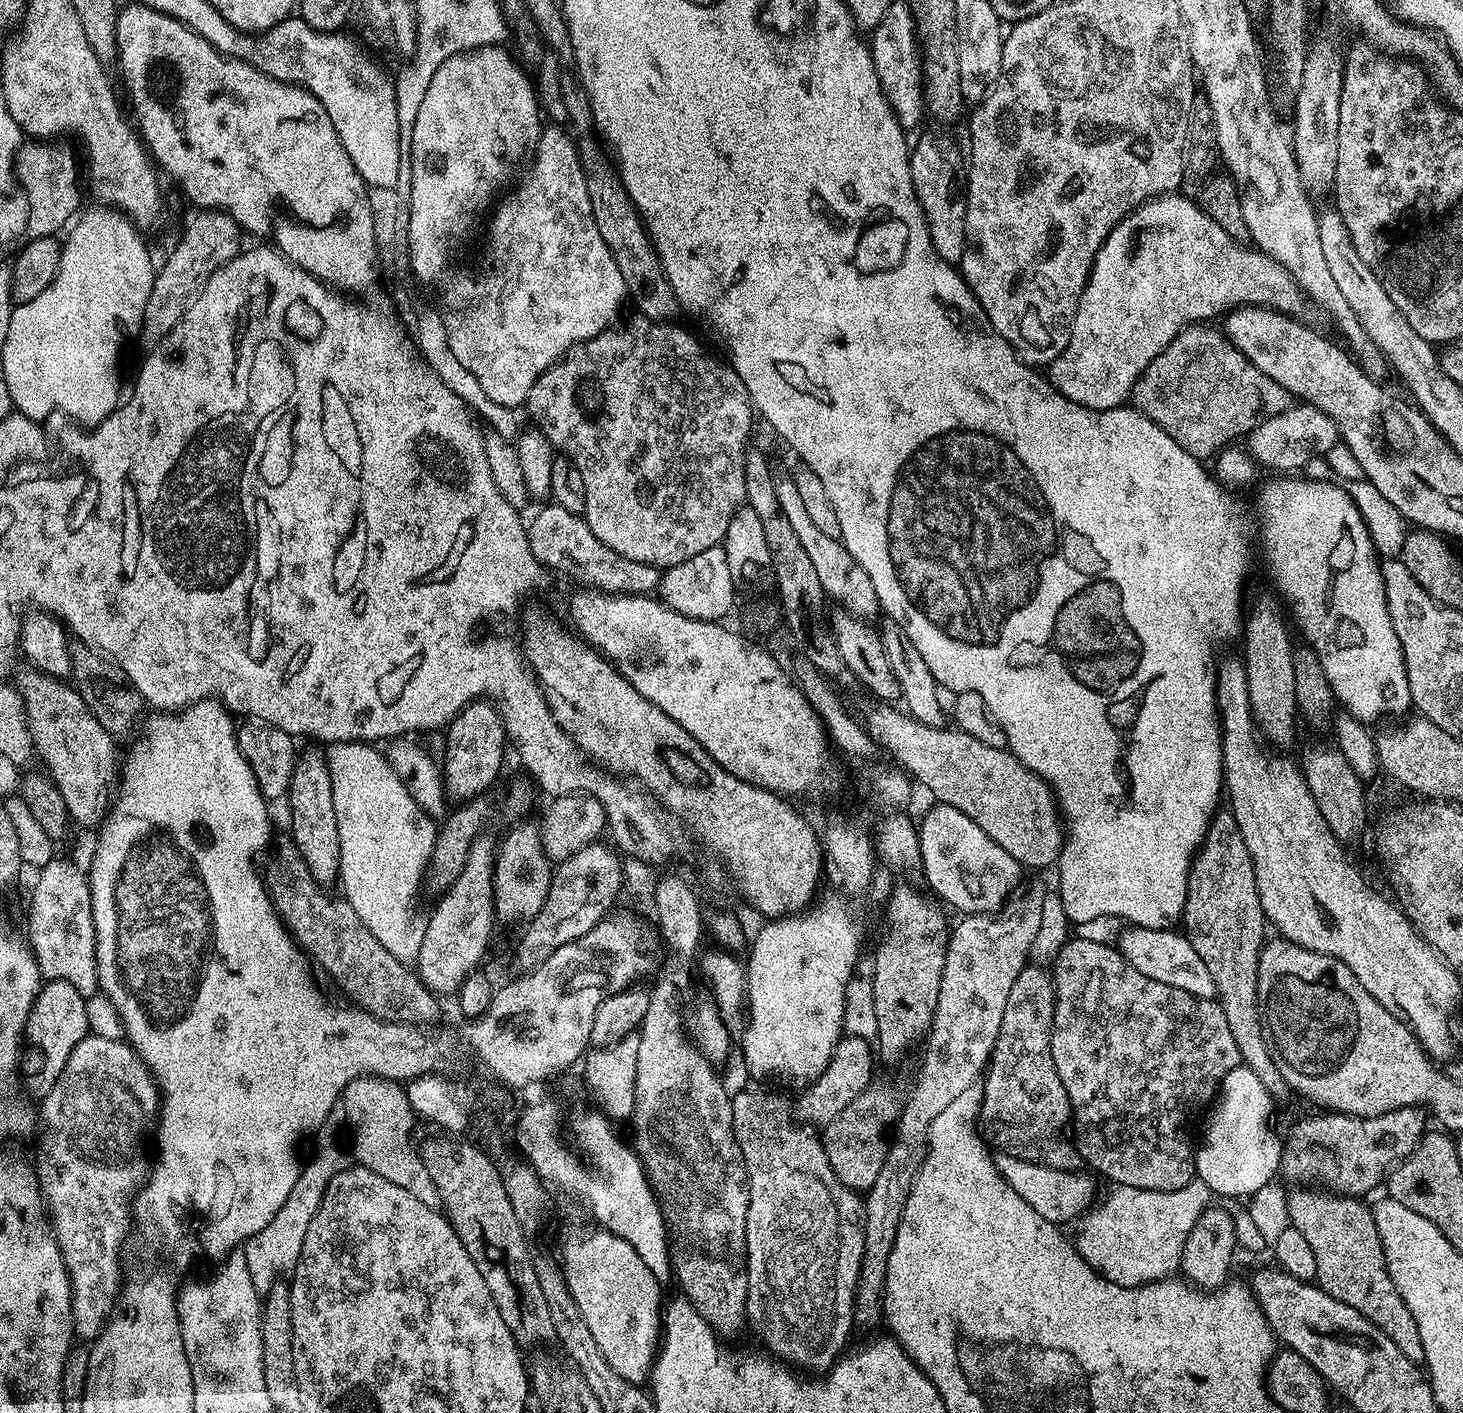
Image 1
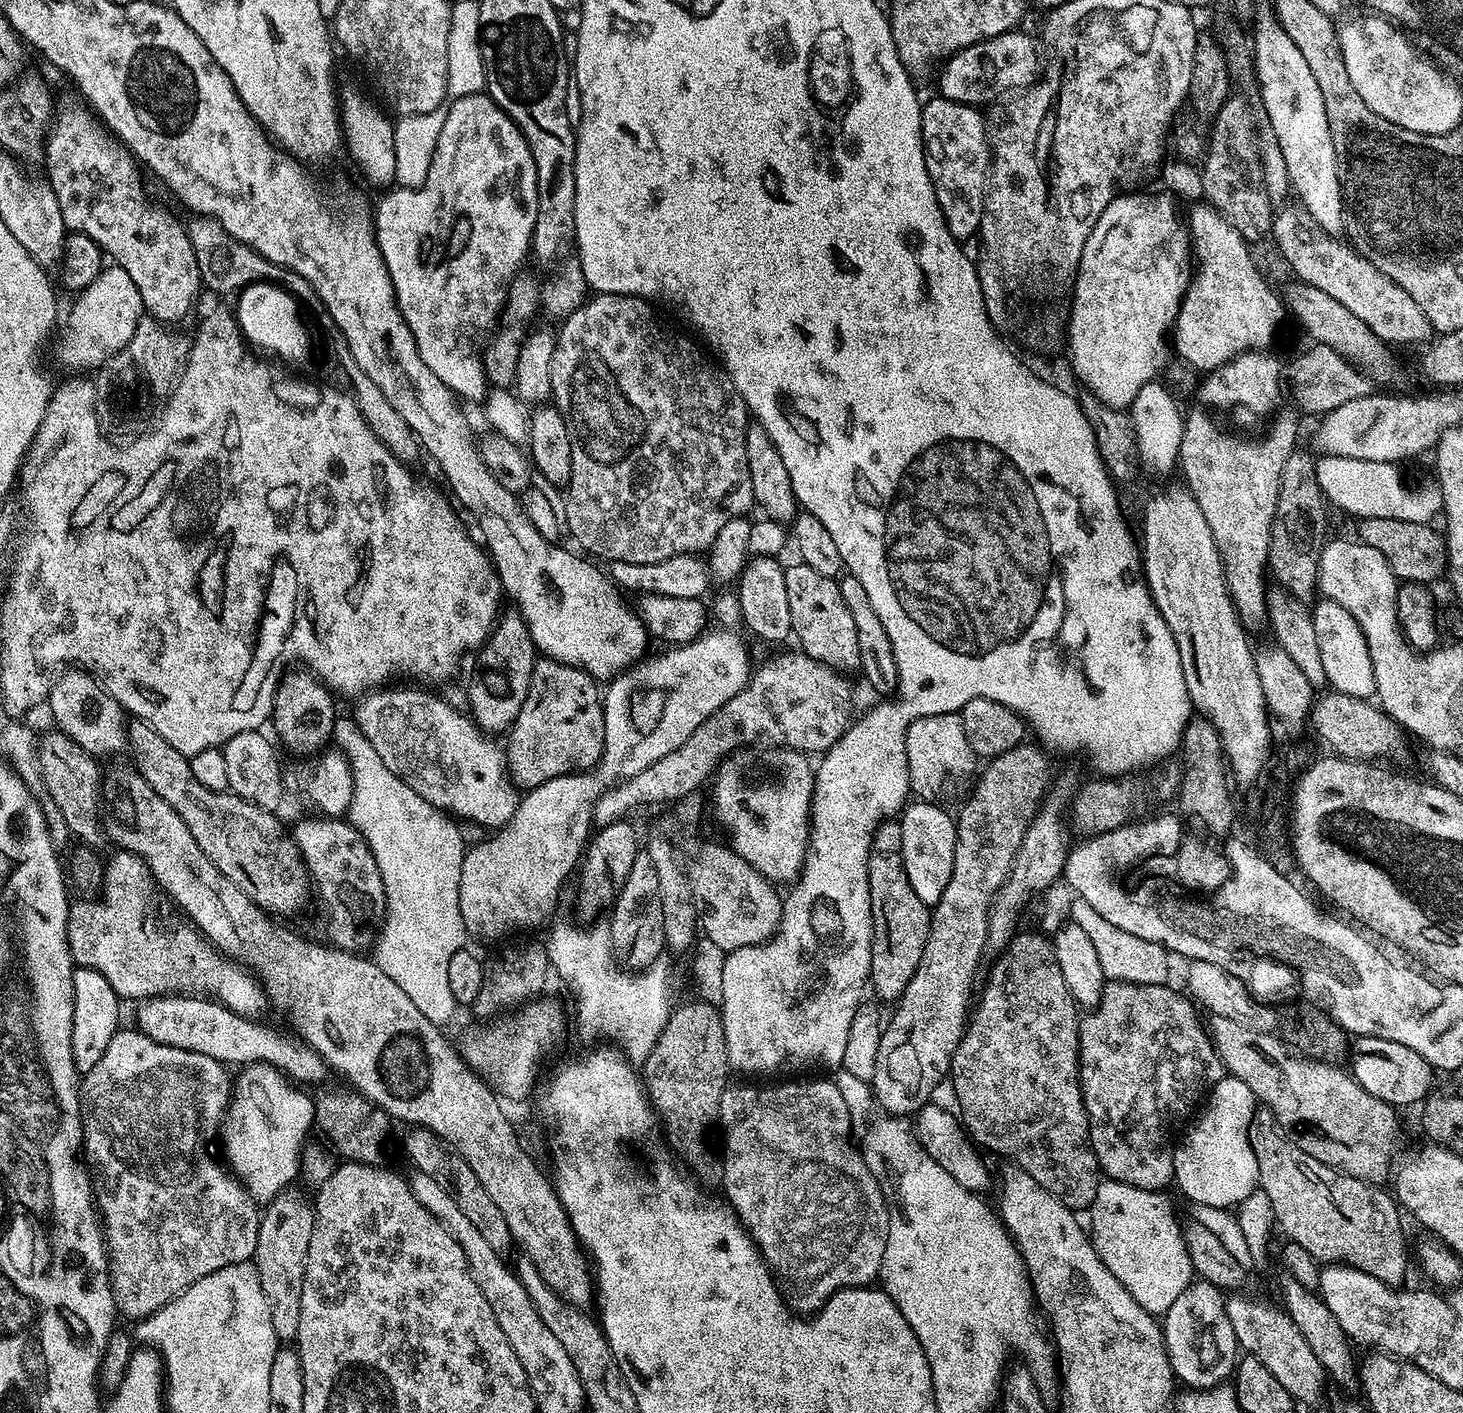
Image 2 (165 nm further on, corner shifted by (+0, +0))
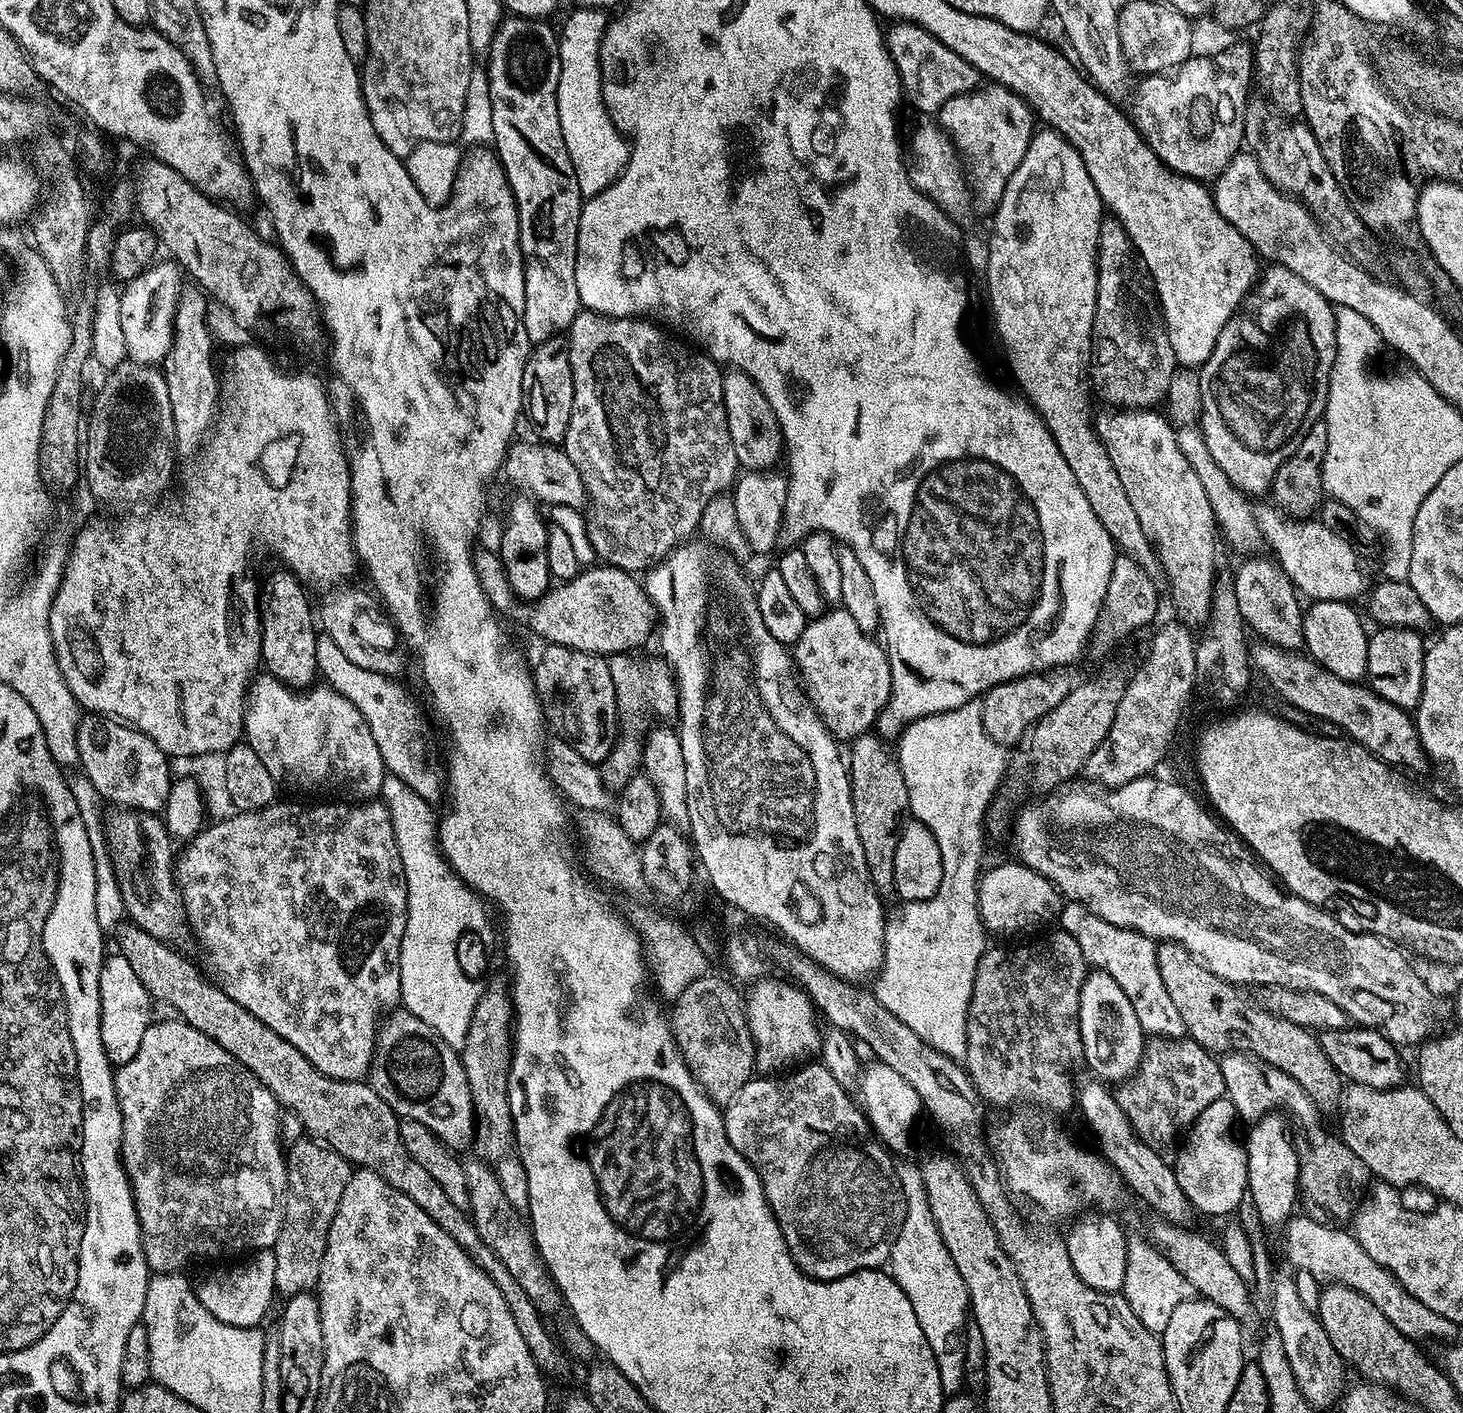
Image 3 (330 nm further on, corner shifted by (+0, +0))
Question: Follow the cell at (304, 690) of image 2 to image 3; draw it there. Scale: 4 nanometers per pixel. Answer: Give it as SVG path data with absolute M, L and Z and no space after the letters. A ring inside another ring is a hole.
M287 570L272 572L264 580L264 589L260 592L260 659L267 675L278 678L287 688L307 690L317 683L318 673L315 662L315 642L318 624L314 619L314 604L308 601L305 587Z

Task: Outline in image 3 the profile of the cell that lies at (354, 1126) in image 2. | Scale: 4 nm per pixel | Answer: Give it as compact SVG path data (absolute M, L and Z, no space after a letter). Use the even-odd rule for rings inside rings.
M128 926L120 940L118 952L126 958L126 962L130 962L134 974L138 974L138 982L146 986L153 1001L160 1003L161 1000L169 1004L176 1011L173 1013L185 1024L194 1026L194 1030L202 1030L202 1034L218 1042L222 1050L242 1062L242 1066L253 1072L267 1086L270 1094L274 1094L281 1109L288 1111L289 1108L293 1112L291 1115L302 1124L304 1132L311 1139L333 1148L342 1159L356 1168L365 1168L378 1174L390 1186L394 1186L394 1190L406 1194L406 1198L422 1206L422 1210L426 1210L426 1214L430 1214L430 1218L434 1218L434 1222L438 1222L438 1226L442 1226L442 1230L446 1230L446 1234L450 1234L450 1238L462 1246L464 1253L487 1274L490 1282L498 1286L498 1294L506 1298L506 1306L541 1373L549 1381L570 1379L573 1365L558 1347L557 1341L554 1338L552 1341L544 1326L544 1318L530 1294L526 1294L518 1278L506 1270L498 1254L494 1254L494 1250L482 1242L482 1234L478 1234L467 1211L453 1197L448 1196L446 1190L442 1190L442 1186L424 1166L410 1158L400 1137L401 1117L390 1110L382 1098L378 1098L371 1083L335 1080L322 1074L302 1053L294 1050L286 1038L274 1034L270 1026L258 1022L250 1010L238 1006L238 1002L224 993L223 988L210 980L208 982L190 961L179 956L172 948L175 947L165 941L155 940L135 926Z

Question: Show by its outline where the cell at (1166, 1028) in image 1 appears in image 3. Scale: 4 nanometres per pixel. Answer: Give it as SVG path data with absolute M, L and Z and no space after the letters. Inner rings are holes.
M1152 1038L1145 1043L1144 1056L1136 1068L1136 1075L1129 1076L1123 1081L1115 1089L1114 1095L1126 1118L1130 1118L1138 1138L1142 1138L1142 1142L1146 1142L1146 1146L1150 1146L1150 1150L1158 1153L1163 1160L1171 1161L1177 1154L1178 1141L1182 1133L1192 1127L1195 1120L1212 1102L1225 1095L1220 1061L1194 1039Z

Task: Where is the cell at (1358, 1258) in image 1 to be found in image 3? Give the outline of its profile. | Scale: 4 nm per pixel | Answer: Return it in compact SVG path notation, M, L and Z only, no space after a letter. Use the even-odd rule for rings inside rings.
M1230 1052L1221 1055L1219 1061L1226 1097L1233 1102L1241 1121L1255 1122L1267 1112L1288 1108L1292 1145L1296 1147L1300 1163L1298 1186L1303 1203L1304 1200L1308 1203L1307 1211L1311 1217L1323 1222L1329 1219L1327 1216L1333 1216L1336 1220L1332 1220L1336 1222L1347 1221L1353 1215L1362 1189L1369 1183L1370 1173L1362 1158L1358 1158L1358 1154L1354 1154L1354 1150L1350 1150L1350 1146L1346 1146L1333 1129L1331 1132L1324 1125L1325 1113L1320 1105L1306 1094L1306 1090L1302 1090L1302 1086L1298 1086L1298 1082L1294 1082L1294 1078L1290 1078L1290 1074L1248 1052Z

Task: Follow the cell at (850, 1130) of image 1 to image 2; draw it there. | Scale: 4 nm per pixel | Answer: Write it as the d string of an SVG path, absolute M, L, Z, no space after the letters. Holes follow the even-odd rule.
M1025 742L1014 746L1012 750L1006 750L1000 756L993 756L987 761L988 764L984 768L984 773L980 776L980 781L976 784L976 789L972 792L972 797L964 804L964 809L961 810L960 816L955 817L956 821L956 849L954 850L954 866L950 882L946 886L946 890L936 901L931 909L932 925L928 931L926 938L926 946L922 954L922 962L918 966L918 970L914 974L914 978L906 986L906 990L902 993L899 1000L895 1001L892 1012L892 1017L888 1020L888 1025L884 1028L884 1033L880 1036L880 1041L876 1044L876 1061L872 1064L872 1076L870 1075L870 1083L872 1086L872 1094L877 1105L880 1104L885 1113L901 1118L911 1117L913 1114L920 1111L925 1104L933 1099L932 1091L940 1084L940 1079L949 1075L952 1067L952 1058L956 1055L956 1049L960 1047L961 1039L966 1031L966 1021L970 1016L970 1004L968 1008L968 999L974 996L974 988L972 992L972 983L976 980L976 967L980 964L980 955L983 954L984 948L988 944L988 913L992 907L992 901L996 898L996 893L1008 880L1008 876L1012 872L1012 863L1018 854L1018 850L1022 846L1022 838L1026 838L1026 830L1030 826L1030 822L1035 818L1036 813L1040 810L1040 805L1050 787L1050 775L1048 776L1048 756L1039 743Z

